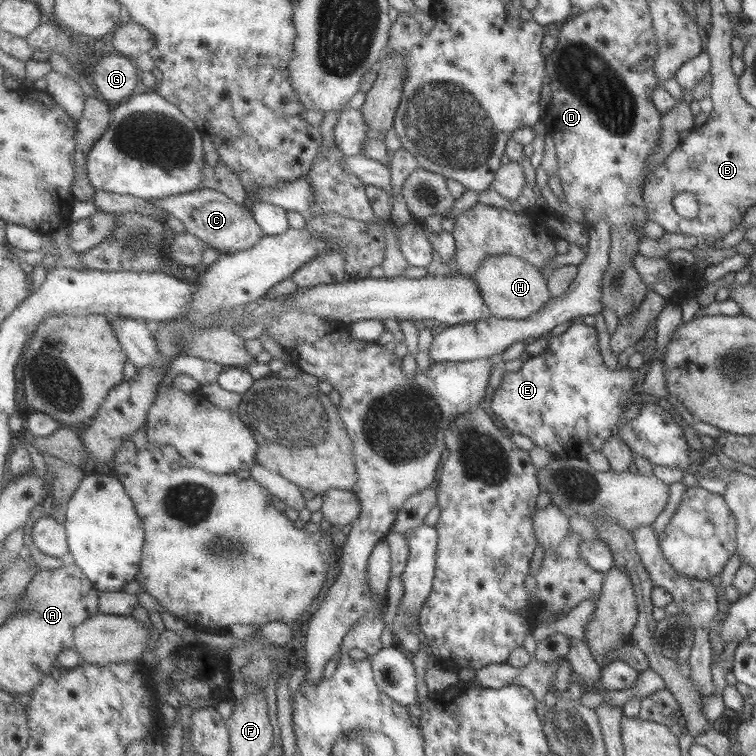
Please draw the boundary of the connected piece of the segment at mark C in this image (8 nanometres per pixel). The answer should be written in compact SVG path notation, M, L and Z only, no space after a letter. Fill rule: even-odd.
M201 188L182 195L153 199L152 204L184 223L187 232L204 240L222 253L251 250L266 235L252 209L213 188Z

